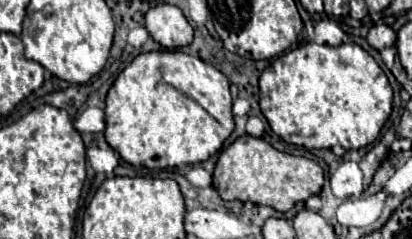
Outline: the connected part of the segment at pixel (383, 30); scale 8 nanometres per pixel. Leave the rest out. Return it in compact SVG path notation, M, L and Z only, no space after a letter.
M377 23L368 31L366 41L368 41L374 49L382 51L382 49L386 49L386 47L394 47L396 43L396 33L394 33L394 30L389 25Z

